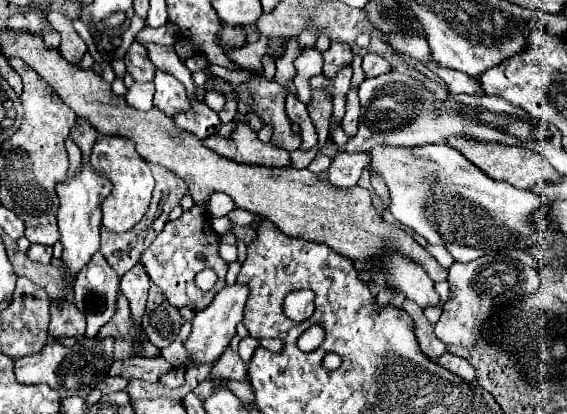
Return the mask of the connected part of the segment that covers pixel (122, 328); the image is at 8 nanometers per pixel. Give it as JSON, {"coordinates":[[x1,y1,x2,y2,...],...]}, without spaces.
{"coordinates":[[118,292,118,300,116,300,116,314,112,316,112,320,100,330,100,336,114,336,116,340,116,348,114,348,114,358,116,360,126,360,126,348,130,348,130,344,134,344,134,336,136,336,136,328,130,324,130,308,128,308,128,300,122,292]]}

